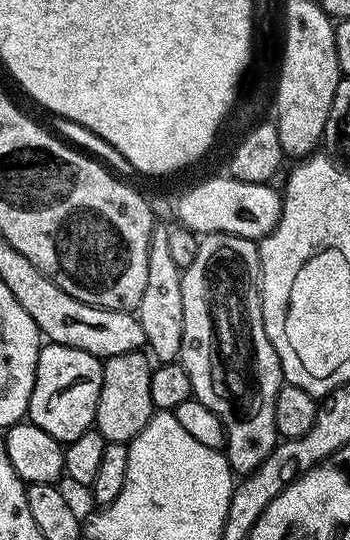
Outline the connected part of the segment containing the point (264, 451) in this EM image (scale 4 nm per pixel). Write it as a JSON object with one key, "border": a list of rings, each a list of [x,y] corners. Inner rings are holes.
{"border":[[[221,231],[205,234],[200,239],[198,253],[194,257],[194,261],[189,267],[183,268],[180,276],[180,288],[182,289],[182,349],[180,350],[178,362],[186,369],[186,373],[190,377],[193,396],[198,401],[202,401],[202,405],[206,405],[206,409],[218,413],[218,417],[224,426],[224,447],[226,448],[228,463],[232,466],[233,472],[237,476],[243,477],[254,469],[258,469],[258,465],[262,465],[262,461],[266,461],[266,457],[270,457],[270,453],[276,448],[278,436],[276,426],[274,425],[274,401],[278,397],[282,386],[280,358],[274,349],[274,345],[270,345],[270,337],[266,337],[264,318],[262,317],[262,301],[260,300],[260,248],[257,240],[238,237],[237,235],[222,233]]]}

